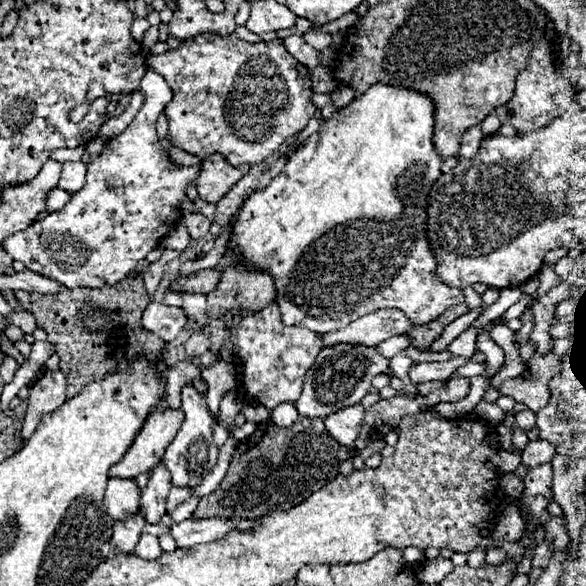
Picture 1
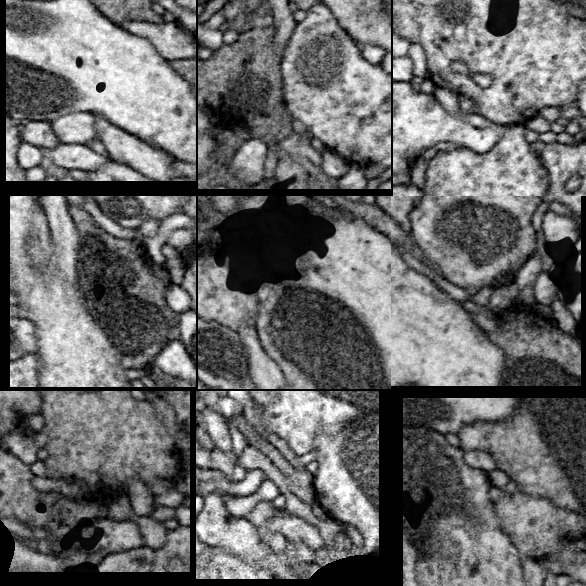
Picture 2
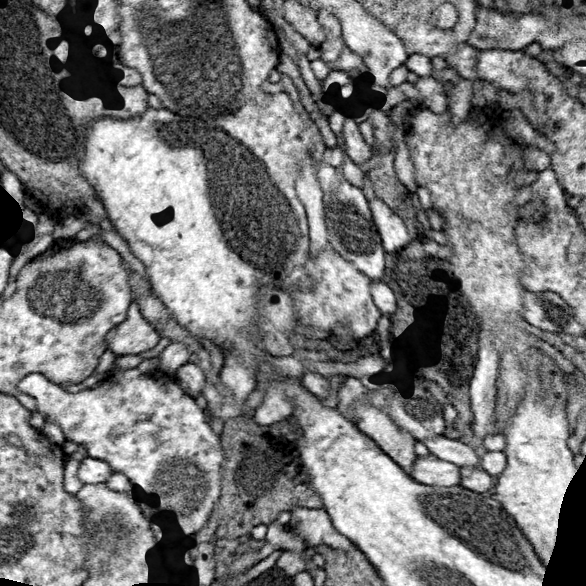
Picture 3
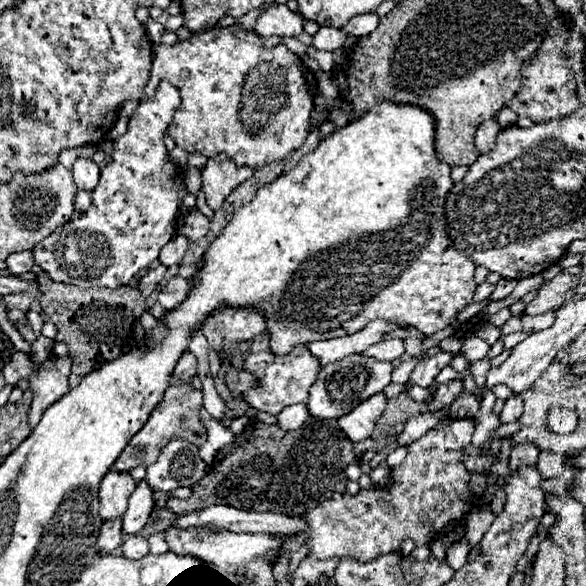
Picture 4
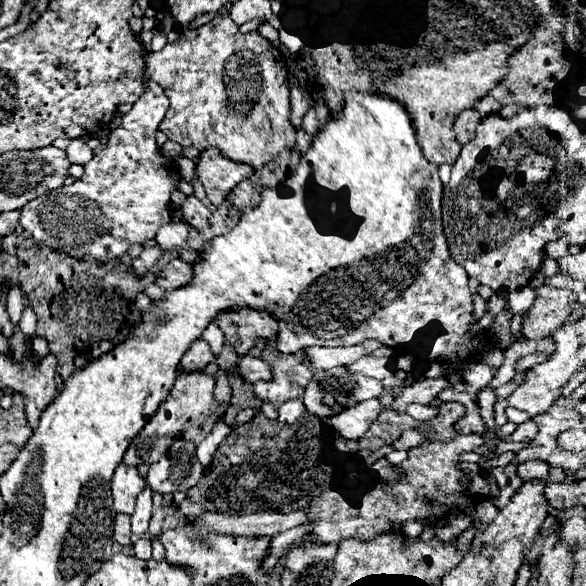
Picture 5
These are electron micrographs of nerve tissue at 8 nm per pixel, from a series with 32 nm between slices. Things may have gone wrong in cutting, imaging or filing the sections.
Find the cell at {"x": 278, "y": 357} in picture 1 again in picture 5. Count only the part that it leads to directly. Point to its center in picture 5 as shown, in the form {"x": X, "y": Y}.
{"x": 291, "y": 374}

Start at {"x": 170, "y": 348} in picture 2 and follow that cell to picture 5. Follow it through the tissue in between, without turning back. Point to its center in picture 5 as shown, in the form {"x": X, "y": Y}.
{"x": 353, "y": 424}

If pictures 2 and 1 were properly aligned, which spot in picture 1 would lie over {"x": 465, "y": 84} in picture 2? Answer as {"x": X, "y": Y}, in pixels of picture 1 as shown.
{"x": 97, "y": 109}

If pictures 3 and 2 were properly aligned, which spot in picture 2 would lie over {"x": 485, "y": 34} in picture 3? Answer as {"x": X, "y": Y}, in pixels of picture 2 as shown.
{"x": 139, "y": 563}

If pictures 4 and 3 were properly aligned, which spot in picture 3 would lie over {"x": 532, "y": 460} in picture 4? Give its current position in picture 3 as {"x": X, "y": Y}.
{"x": 477, "y": 54}

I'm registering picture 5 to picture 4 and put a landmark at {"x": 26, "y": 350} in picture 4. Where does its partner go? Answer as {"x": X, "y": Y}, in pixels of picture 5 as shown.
{"x": 5, "y": 351}

